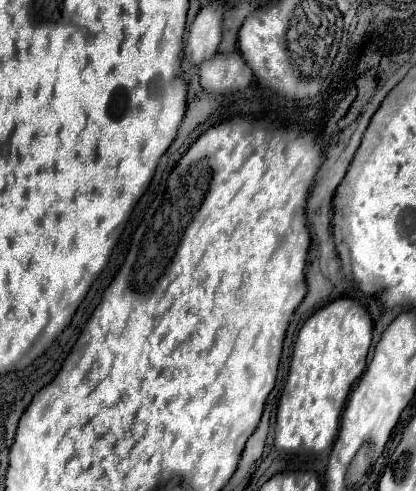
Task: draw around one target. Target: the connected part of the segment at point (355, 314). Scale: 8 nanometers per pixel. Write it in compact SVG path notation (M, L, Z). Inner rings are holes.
M349 297L331 301L303 323L295 341L289 379L277 407L275 449L291 451L303 447L307 451L325 451L333 445L347 395L365 371L371 339L371 315L365 305Z

